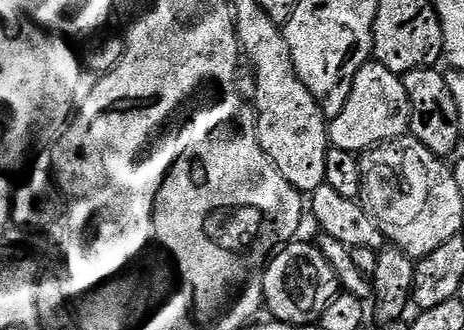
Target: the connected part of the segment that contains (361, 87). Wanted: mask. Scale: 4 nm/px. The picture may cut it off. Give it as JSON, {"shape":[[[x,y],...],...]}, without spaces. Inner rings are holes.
{"shape":[[[365,64],[359,74],[355,74],[347,106],[343,106],[340,114],[332,117],[328,125],[330,145],[354,154],[364,154],[371,148],[400,141],[410,131],[409,99],[404,79],[382,64]]]}

